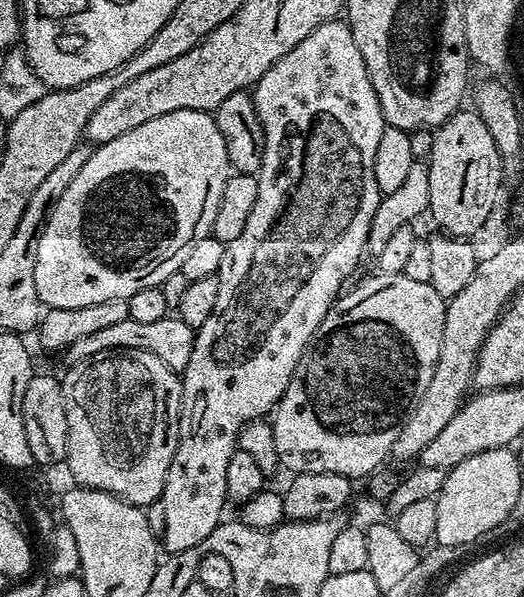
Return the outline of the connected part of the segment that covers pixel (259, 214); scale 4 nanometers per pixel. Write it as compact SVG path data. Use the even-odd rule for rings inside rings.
M344 19L328 20L323 22L323 26L311 30L311 34L307 34L307 38L303 38L303 42L295 46L295 50L287 50L287 54L283 54L279 62L275 62L257 79L251 89L251 95L255 114L261 123L261 169L255 174L259 194L255 194L255 206L251 206L251 214L247 217L247 226L243 226L243 234L239 234L235 242L225 246L223 262L219 262L216 274L219 294L215 297L215 310L211 310L207 322L203 322L203 326L196 329L191 358L185 371L179 376L181 382L179 434L175 458L171 458L171 470L167 470L167 482L163 486L163 494L159 501L163 506L165 523L163 548L169 554L191 550L191 546L199 546L199 542L203 542L203 538L207 538L207 534L211 534L211 530L215 530L218 524L222 523L221 511L224 510L225 504L227 505L227 462L231 462L231 454L238 451L237 439L241 428L245 424L250 424L252 420L268 417L283 398L303 350L311 342L315 330L319 330L319 322L323 322L337 297L342 295L343 289L350 283L349 275L360 266L361 255L367 252L372 218L375 217L383 197L379 190L379 182L375 182L375 149L379 147L379 138L383 138L383 130L387 126L385 115L379 106L379 98L375 94L375 86L371 82L367 66L363 62L363 54L359 54L359 46L355 46L353 32Z

